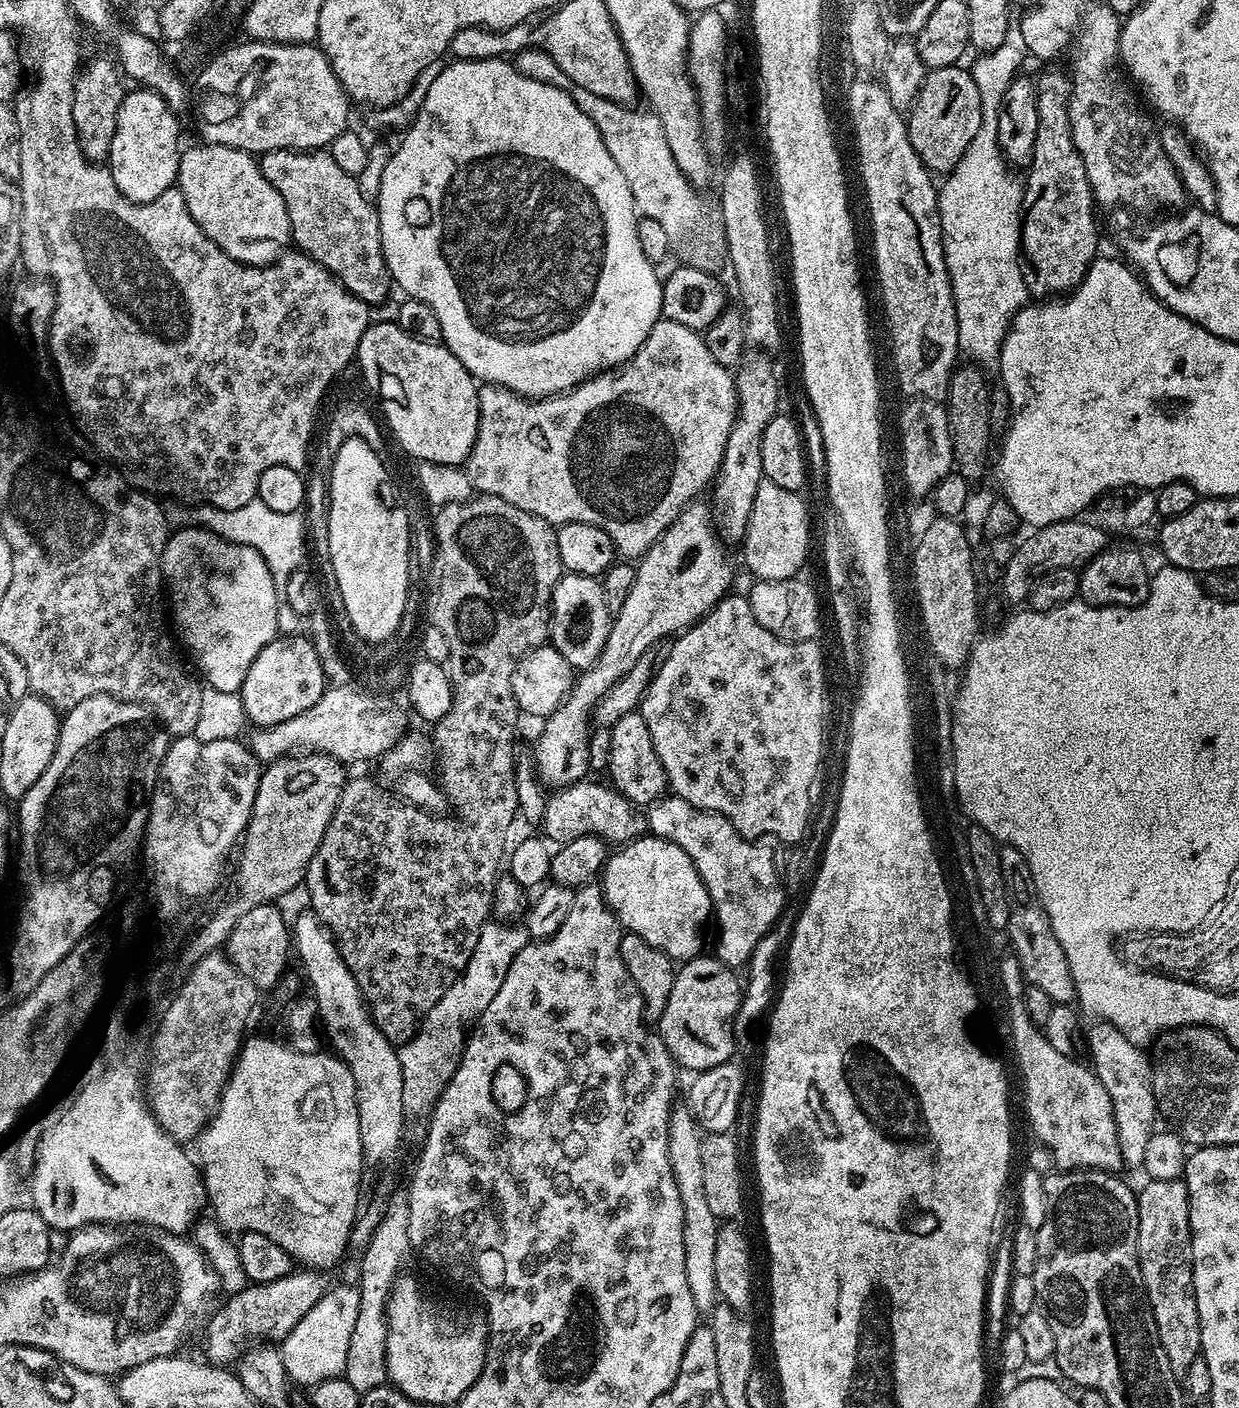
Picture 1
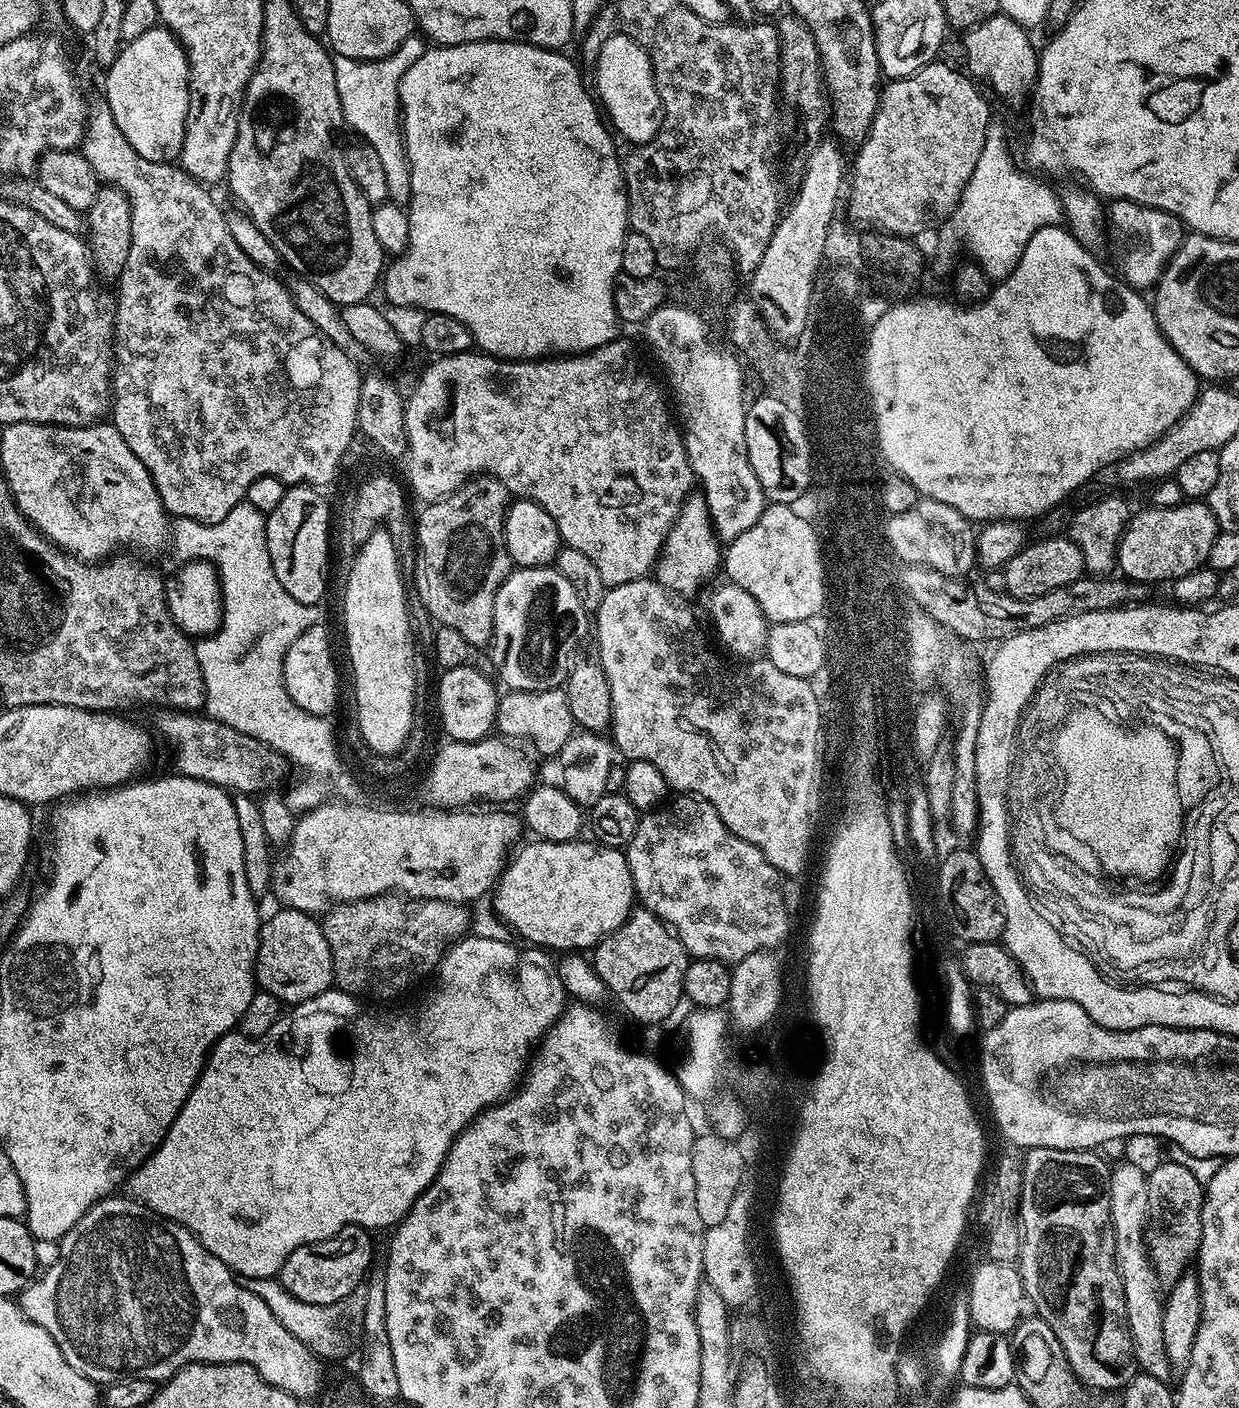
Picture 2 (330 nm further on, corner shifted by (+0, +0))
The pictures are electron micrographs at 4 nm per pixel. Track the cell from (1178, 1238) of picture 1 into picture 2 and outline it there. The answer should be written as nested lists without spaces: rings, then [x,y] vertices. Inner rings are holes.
[[[1165,1162],[1148,1177],[1148,1227],[1146,1243],[1156,1279],[1161,1285],[1171,1286],[1189,1271],[1188,1263],[1197,1259],[1202,1242],[1200,1208],[1204,1204],[1205,1189],[1198,1178],[1185,1166]]]

